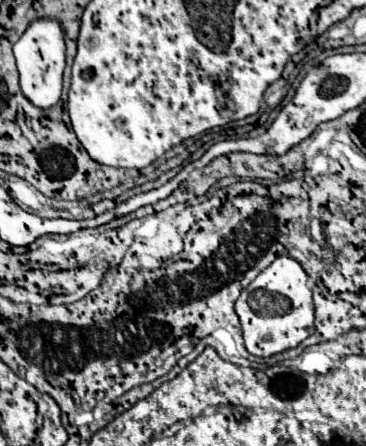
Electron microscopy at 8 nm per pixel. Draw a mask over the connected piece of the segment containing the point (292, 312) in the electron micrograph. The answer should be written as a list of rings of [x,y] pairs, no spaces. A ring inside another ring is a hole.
[[[291,256],[275,258],[247,288],[243,288],[235,302],[235,312],[241,320],[245,348],[253,356],[273,356],[287,348],[295,348],[315,332],[315,306],[307,286],[307,274]]]

